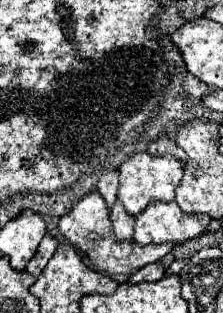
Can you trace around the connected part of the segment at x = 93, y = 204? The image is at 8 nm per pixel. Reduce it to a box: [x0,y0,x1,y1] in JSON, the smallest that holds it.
[58,191,176,275]

